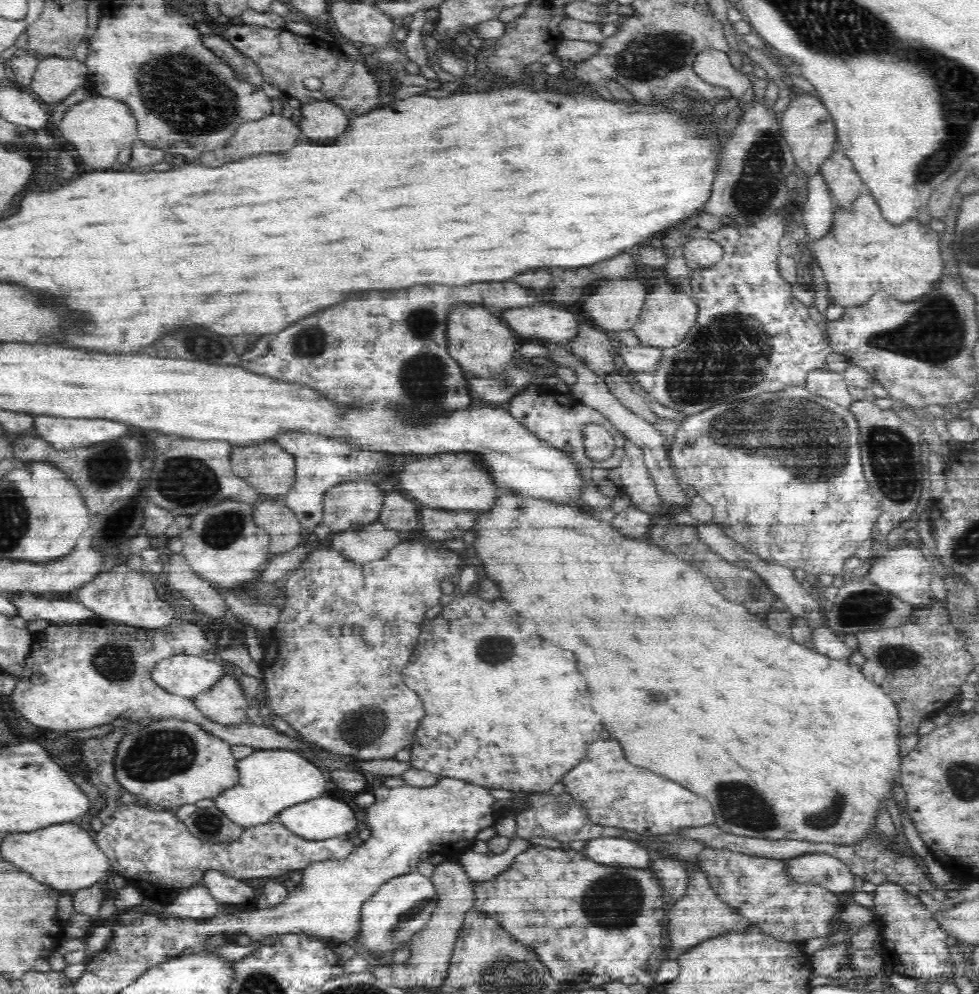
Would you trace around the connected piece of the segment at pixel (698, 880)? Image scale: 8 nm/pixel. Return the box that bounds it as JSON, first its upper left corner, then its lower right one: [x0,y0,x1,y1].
[668,871,748,952]

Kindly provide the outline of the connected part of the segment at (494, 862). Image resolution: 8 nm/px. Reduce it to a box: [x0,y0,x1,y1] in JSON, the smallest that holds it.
[455,836,532,881]

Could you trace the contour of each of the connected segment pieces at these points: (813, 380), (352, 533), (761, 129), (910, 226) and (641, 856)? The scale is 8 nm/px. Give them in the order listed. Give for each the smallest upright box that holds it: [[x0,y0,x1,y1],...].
[[804,366,853,407],[330,518,404,562],[700,78,797,223],[808,194,944,307],[586,836,656,869]]

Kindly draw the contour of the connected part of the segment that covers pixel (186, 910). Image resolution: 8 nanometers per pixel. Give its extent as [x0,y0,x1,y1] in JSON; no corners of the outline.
[167,887,219,920]

